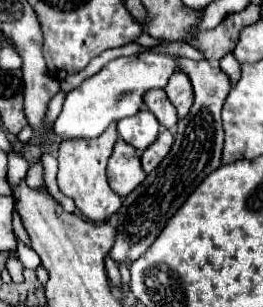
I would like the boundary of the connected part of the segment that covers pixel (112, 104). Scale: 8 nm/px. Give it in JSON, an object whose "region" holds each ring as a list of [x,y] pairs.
{"region":[[[144,51],[130,57],[118,57],[102,67],[96,75],[86,79],[80,87],[72,89],[66,95],[62,113],[54,123],[54,133],[60,139],[80,139],[80,137],[98,137],[112,121],[122,117],[136,115],[142,105],[142,97],[150,89],[162,89],[170,75],[180,71],[178,55]]]}

